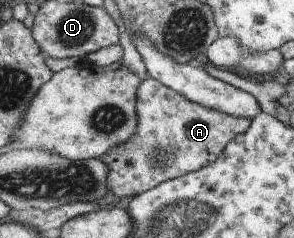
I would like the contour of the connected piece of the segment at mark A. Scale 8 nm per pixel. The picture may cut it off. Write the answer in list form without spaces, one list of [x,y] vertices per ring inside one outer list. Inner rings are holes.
[[[149,77],[137,89],[135,113],[135,135],[100,158],[109,169],[105,187],[109,189],[109,194],[119,197],[122,204],[163,185],[163,182],[175,181],[175,178],[211,165],[223,153],[225,145],[233,137],[245,133],[252,122],[249,117],[232,116],[203,107]]]

